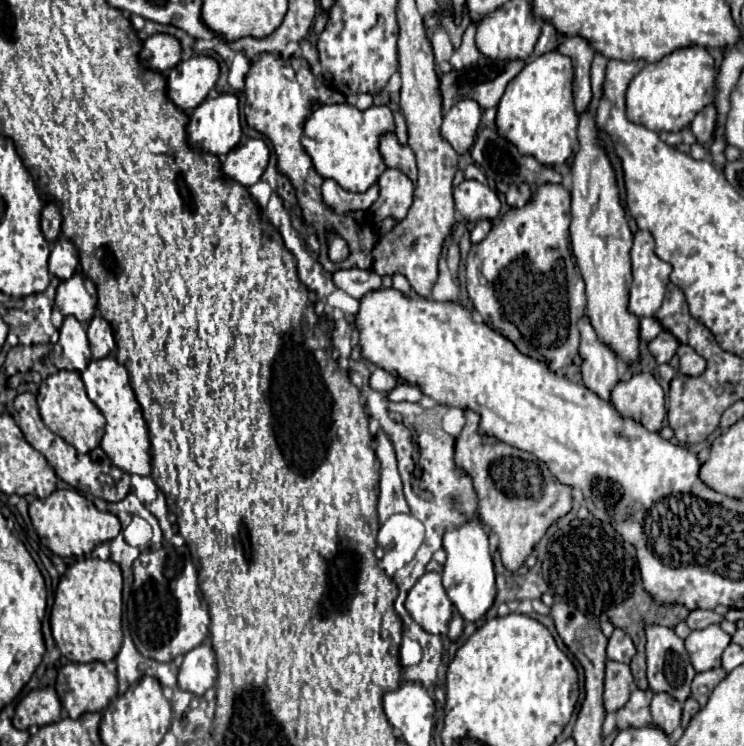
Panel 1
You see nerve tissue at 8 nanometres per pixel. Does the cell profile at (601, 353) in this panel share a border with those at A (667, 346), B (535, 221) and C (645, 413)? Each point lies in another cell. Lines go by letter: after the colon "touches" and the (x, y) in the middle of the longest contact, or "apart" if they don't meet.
A: apart
B: touches (579, 336)
C: touches (612, 389)

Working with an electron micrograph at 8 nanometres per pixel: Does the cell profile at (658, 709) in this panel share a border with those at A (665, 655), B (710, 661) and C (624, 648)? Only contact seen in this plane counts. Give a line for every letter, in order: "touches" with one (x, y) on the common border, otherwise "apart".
A: touches (669, 695)
B: apart
C: apart

